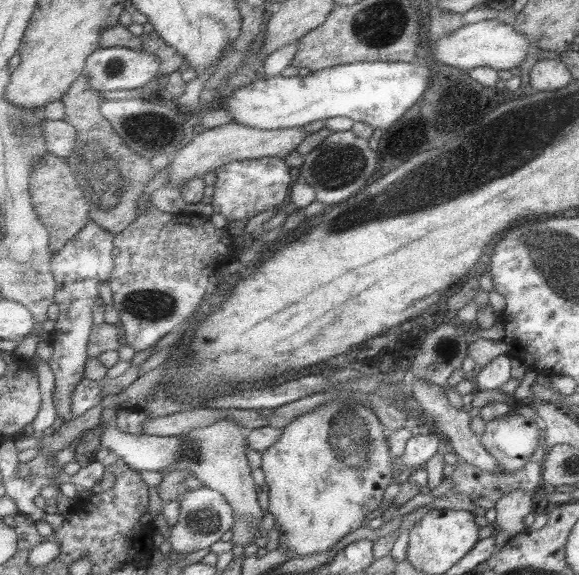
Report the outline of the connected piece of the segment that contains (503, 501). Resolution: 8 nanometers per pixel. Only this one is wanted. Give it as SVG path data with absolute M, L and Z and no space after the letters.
M515 489L497 500L494 506L496 508L495 523L509 539L528 529L525 525L525 517L529 512L533 512L534 503L531 494L531 491Z

